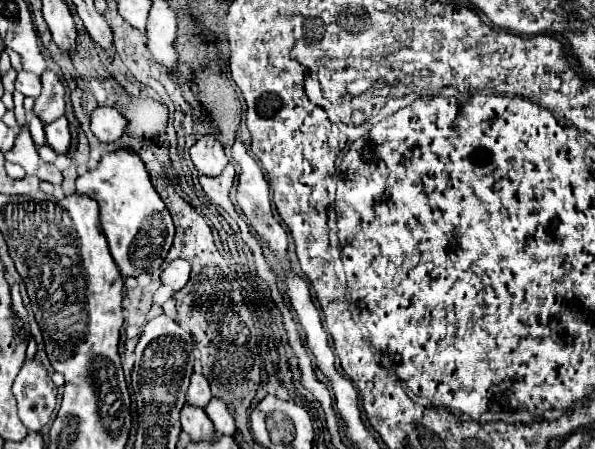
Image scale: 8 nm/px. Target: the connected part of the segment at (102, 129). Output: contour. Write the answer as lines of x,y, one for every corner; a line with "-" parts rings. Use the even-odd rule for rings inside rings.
97,107
91,115
91,131
103,143
117,141
127,127
127,119
111,107

